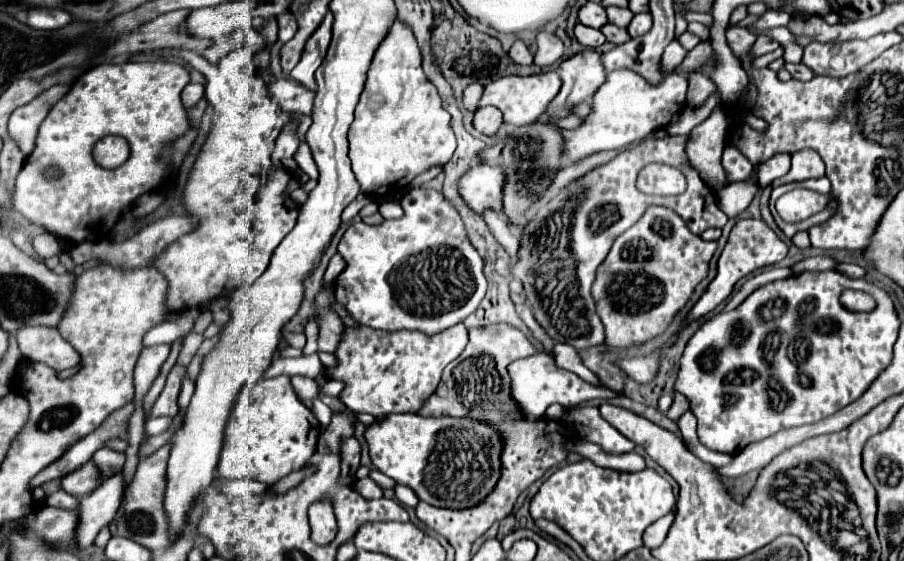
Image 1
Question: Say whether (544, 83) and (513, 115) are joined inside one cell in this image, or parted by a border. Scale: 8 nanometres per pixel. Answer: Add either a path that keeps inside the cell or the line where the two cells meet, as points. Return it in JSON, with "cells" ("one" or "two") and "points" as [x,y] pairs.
{"cells":"one","points":[[531,107]]}

